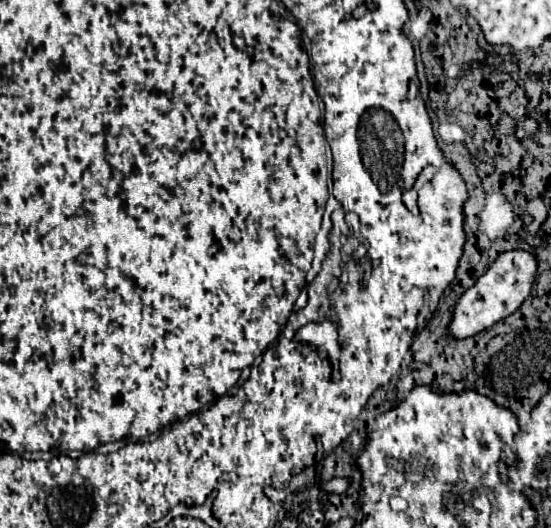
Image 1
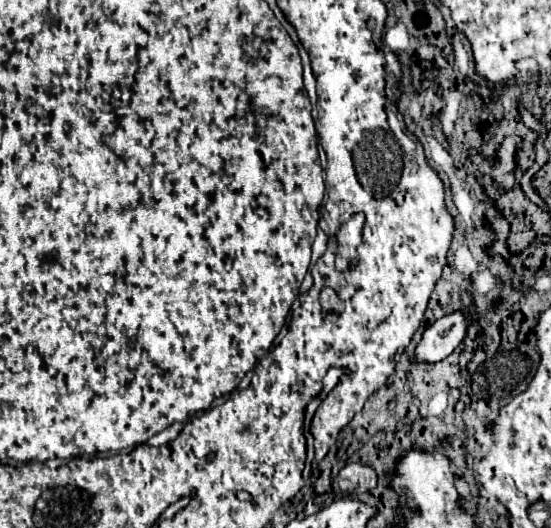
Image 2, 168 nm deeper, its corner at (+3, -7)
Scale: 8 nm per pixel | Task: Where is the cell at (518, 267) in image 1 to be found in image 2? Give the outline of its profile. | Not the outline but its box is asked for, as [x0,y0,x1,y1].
[416,310,468,362]

